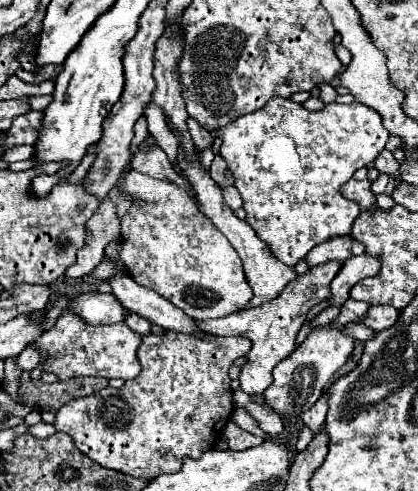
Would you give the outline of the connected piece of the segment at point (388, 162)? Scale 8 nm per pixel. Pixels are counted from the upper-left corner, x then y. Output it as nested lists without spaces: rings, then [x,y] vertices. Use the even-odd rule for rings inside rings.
[[[384,149],[384,151],[378,155],[378,159],[374,161],[374,167],[376,167],[380,173],[386,173],[386,175],[390,175],[390,177],[396,177],[396,185],[402,183],[402,181],[400,181],[398,163],[396,163],[396,159],[394,159],[394,155],[392,155],[390,151]]]

